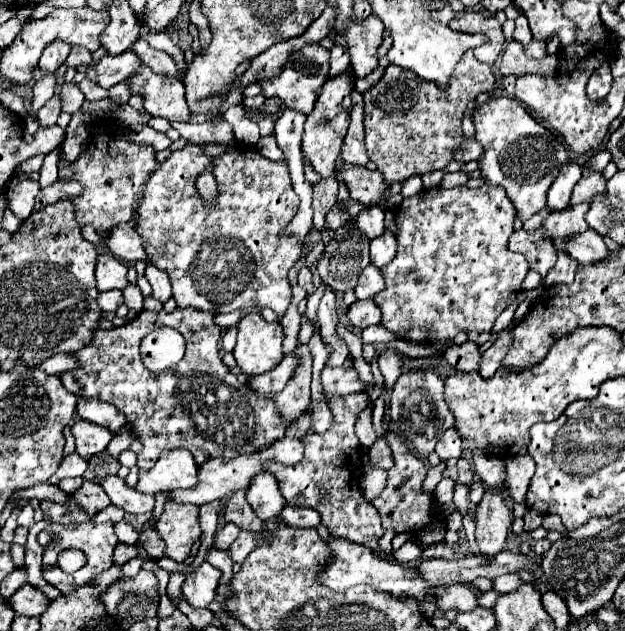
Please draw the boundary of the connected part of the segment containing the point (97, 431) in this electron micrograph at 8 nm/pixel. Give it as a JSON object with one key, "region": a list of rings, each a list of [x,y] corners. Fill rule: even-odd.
{"region":[[[78,420],[72,426],[72,434],[76,438],[76,454],[86,460],[104,452],[112,440],[112,434],[106,428],[86,422],[86,420]]]}

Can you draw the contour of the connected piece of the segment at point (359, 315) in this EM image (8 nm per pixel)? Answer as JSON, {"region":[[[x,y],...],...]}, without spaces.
{"region":[[[356,300],[352,306],[348,306],[346,316],[348,316],[348,320],[350,320],[356,328],[364,330],[364,328],[368,328],[368,326],[380,324],[382,312],[380,312],[380,308],[378,308],[372,300]]]}

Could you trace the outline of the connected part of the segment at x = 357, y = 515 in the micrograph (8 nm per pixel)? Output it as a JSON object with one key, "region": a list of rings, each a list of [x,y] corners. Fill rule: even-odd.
{"region":[[[348,394],[328,400],[328,408],[332,412],[332,426],[324,434],[308,432],[304,434],[304,460],[294,466],[286,464],[268,464],[268,470],[280,480],[282,494],[290,506],[308,506],[314,508],[322,524],[330,530],[332,536],[352,540],[354,544],[364,544],[378,552],[378,540],[384,534],[380,524],[380,514],[376,508],[364,498],[360,488],[360,442],[354,434],[354,424],[358,420],[360,410],[368,406],[368,394]]]}

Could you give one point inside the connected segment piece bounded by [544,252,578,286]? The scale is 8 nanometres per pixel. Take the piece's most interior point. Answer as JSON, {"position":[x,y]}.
{"position":[564,270]}

